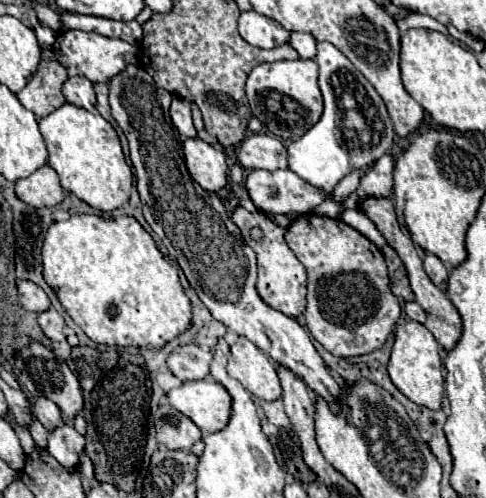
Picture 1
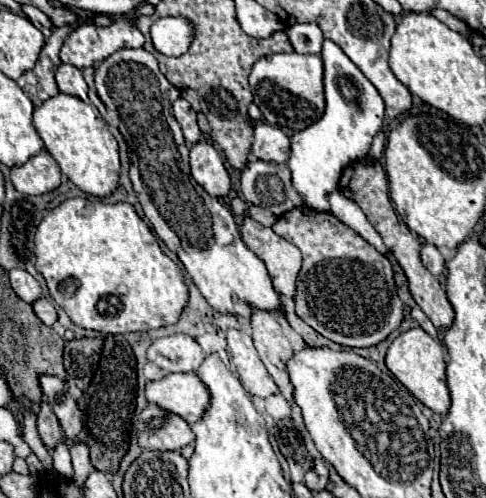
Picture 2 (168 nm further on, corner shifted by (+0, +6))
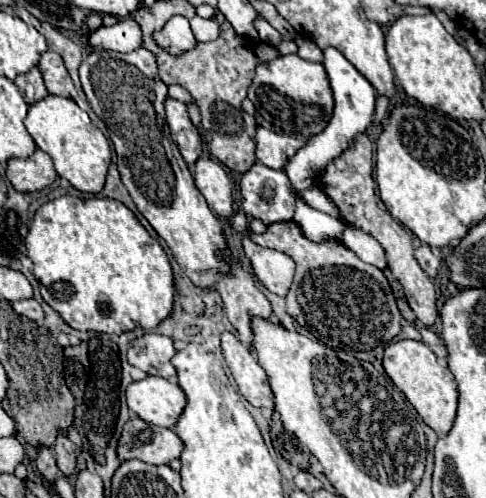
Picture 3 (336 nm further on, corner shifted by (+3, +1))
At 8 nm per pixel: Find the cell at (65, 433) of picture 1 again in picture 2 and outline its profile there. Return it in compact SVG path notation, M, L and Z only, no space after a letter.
M61 443L61 445L57 445L57 449L53 449L53 467L57 469L61 479L69 481L73 477L73 465L71 465L71 455L69 455L67 443Z

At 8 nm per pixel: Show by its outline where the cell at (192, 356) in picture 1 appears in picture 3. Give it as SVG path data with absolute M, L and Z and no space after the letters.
M144 334L142 338L134 340L128 350L128 362L146 374L162 376L162 378L176 378L178 372L174 370L170 358L176 354L174 340L170 336L160 334Z

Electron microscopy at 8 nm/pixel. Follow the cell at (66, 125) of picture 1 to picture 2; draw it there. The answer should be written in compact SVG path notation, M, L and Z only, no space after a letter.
M59 93L47 99L43 105L35 107L33 125L41 135L47 151L59 163L61 173L71 179L81 191L95 197L107 197L115 191L121 167L119 149L97 107L83 103L79 97Z

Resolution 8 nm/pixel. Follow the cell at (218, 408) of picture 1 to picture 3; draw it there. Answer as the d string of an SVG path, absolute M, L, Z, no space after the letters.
M148 376L140 382L132 382L126 390L126 398L128 408L136 416L166 428L174 428L186 408L184 390L176 382L160 376Z

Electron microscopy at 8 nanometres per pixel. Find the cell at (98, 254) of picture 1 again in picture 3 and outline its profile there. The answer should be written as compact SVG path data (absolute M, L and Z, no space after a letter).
M60 196L42 204L34 214L34 222L26 236L26 248L44 302L50 304L74 330L102 334L130 332L140 326L152 330L170 316L174 306L174 276L168 256L158 240L154 240L138 218L118 200Z

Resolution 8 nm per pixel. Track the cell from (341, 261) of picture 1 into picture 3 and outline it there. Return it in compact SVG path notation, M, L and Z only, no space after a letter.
M276 222L266 228L264 234L252 234L252 240L260 246L276 248L280 252L286 252L296 262L296 274L292 288L286 296L286 308L288 314L304 328L312 332L312 336L334 348L334 350L372 350L378 344L388 344L398 332L400 332L400 312L396 306L396 298L392 294L392 288L384 276L384 272L376 266L370 266L362 262L350 248L346 248L342 242L326 240L326 242L310 242L300 230L296 222Z

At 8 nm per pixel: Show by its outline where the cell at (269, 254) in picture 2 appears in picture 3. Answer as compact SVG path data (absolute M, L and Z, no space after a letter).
M248 234L242 240L244 244L244 254L248 256L248 260L252 262L254 274L256 278L272 292L278 296L286 296L292 284L292 276L294 276L294 260L274 248L262 248L258 246Z

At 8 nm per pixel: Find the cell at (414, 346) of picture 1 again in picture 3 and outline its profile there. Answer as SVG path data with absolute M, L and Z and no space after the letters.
M400 340L386 346L384 370L390 380L404 392L404 396L410 400L422 420L438 434L438 438L444 438L454 424L458 402L458 390L452 372L446 366L440 366L436 354L418 340Z

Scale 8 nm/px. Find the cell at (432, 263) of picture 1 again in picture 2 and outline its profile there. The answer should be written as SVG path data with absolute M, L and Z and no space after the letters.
M423 243L423 249L421 249L421 261L423 261L423 265L431 271L431 275L435 275L435 277L439 277L439 275L445 271L443 255L437 251L435 245Z

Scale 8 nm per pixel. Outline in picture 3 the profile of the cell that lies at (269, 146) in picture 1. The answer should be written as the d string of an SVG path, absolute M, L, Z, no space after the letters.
M258 126L256 130L256 158L274 170L282 170L288 158L302 148L302 140L288 134L276 134L272 130Z

